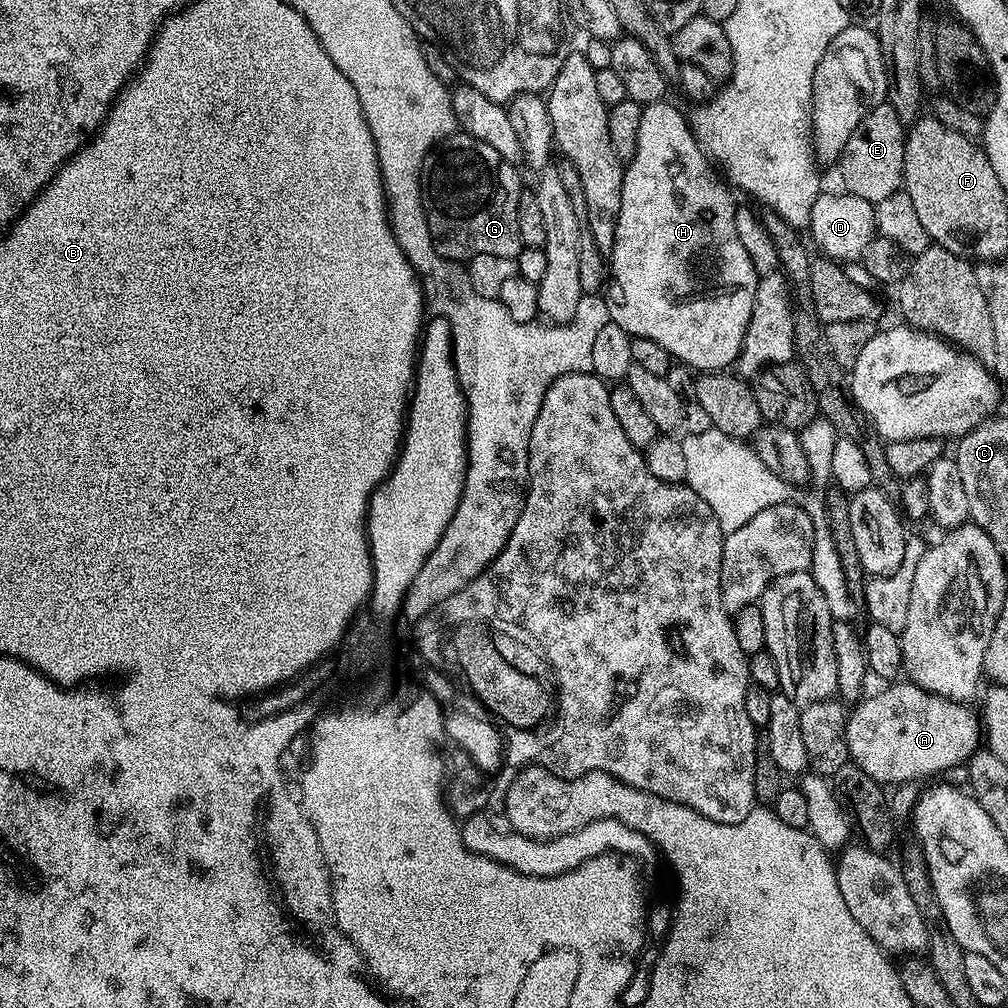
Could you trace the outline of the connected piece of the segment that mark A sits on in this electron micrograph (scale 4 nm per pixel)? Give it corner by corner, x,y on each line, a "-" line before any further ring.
892,682
881,692
865,695
847,713
844,721
844,737
851,763
857,764
870,778
882,786
904,784
907,780
920,780
923,776
936,776
947,768
956,768
972,759
982,744
982,720
968,709
967,703
950,700
927,692
911,682

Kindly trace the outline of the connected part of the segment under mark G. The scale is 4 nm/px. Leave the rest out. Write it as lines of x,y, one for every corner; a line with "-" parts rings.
457,130
440,143
435,144
424,159
420,171
420,189
424,195
424,209
428,219
428,229
436,243
436,255
448,260
467,262
478,254
498,254
502,258
515,258
520,253
518,234
518,202
522,185
517,165
506,162
498,150
478,142
463,130

